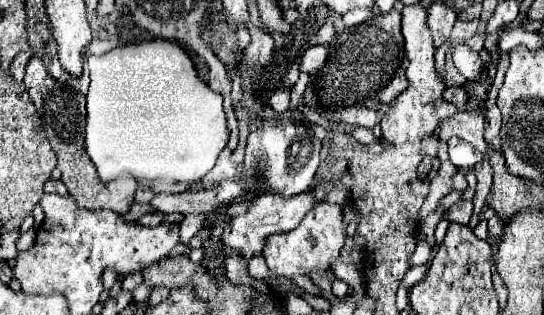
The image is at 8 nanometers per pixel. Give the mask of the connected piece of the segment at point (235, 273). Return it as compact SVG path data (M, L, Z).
M228 255L226 257L226 277L234 283L234 285L252 285L254 289L266 293L268 291L268 285L264 281L256 281L248 275L248 269L246 269L246 261L242 261L238 255Z

